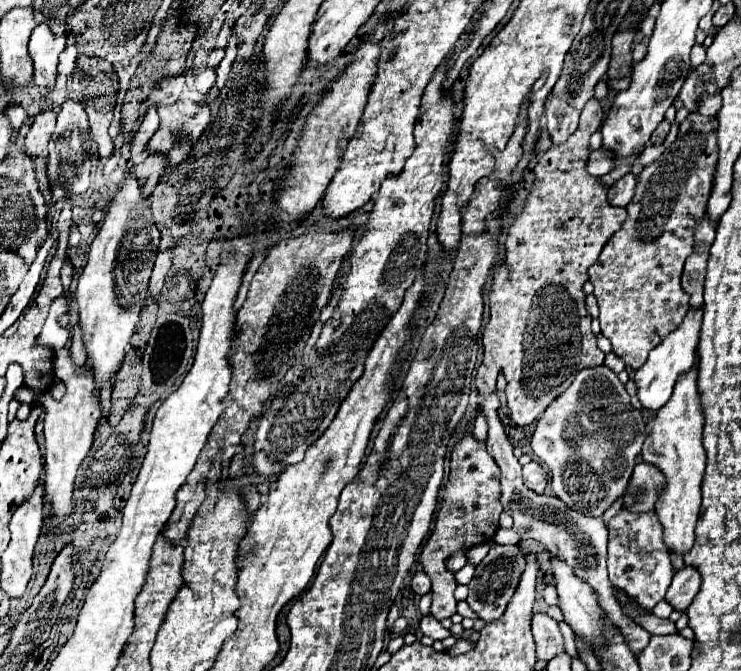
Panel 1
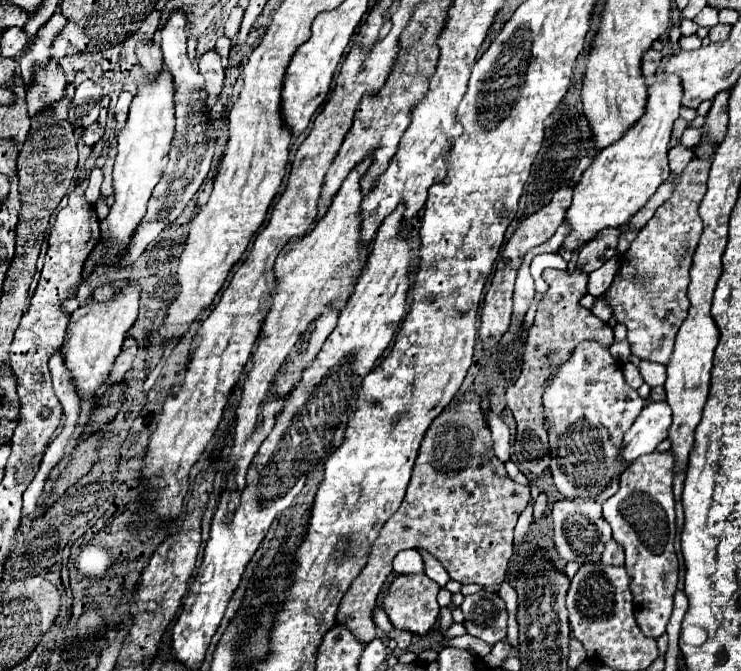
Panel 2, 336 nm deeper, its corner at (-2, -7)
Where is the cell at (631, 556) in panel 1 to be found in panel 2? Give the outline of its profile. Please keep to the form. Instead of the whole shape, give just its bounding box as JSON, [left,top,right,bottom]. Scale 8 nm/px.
[604,452,678,638]

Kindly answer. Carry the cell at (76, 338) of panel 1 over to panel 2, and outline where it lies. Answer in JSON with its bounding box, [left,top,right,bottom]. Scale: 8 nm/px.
[94,282,114,302]

